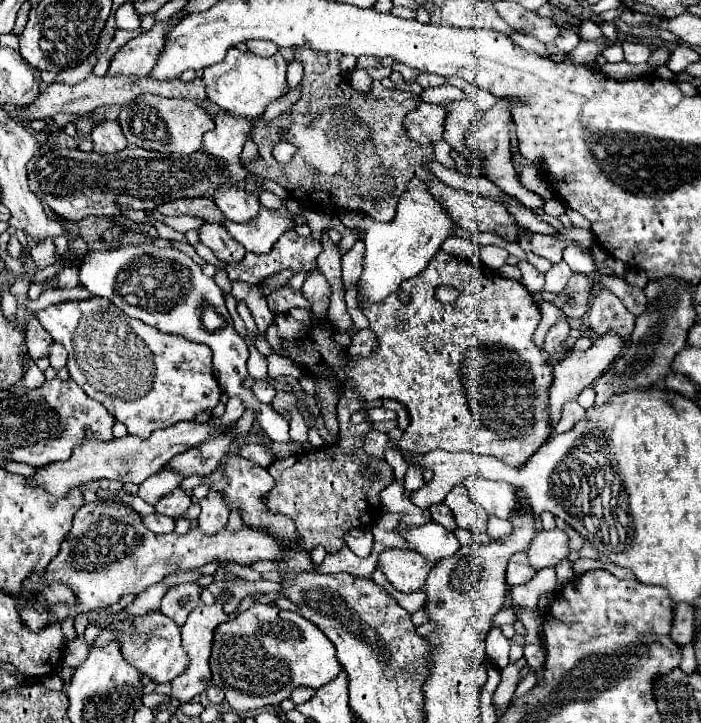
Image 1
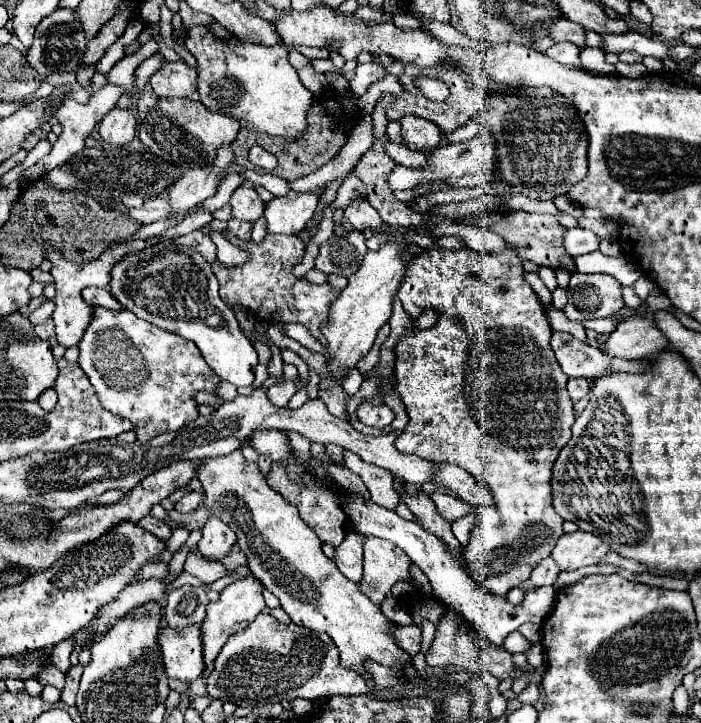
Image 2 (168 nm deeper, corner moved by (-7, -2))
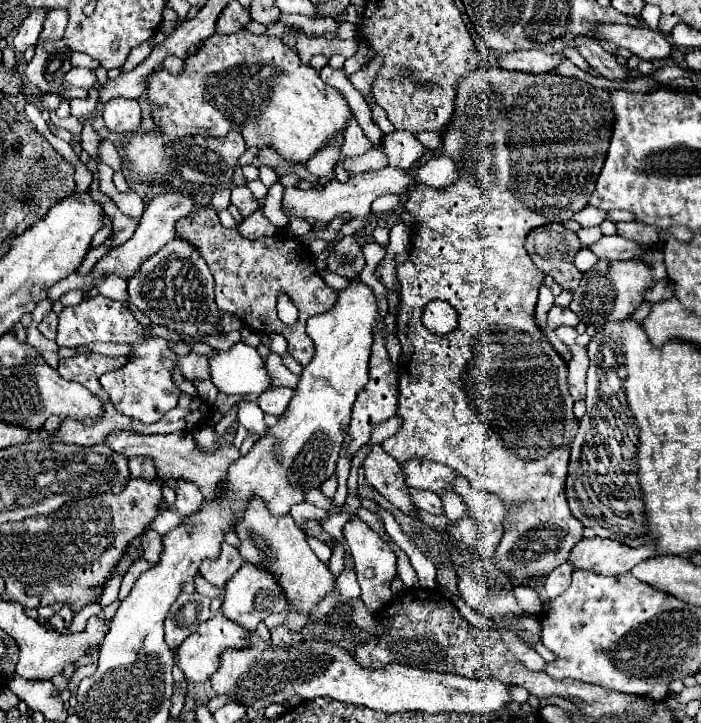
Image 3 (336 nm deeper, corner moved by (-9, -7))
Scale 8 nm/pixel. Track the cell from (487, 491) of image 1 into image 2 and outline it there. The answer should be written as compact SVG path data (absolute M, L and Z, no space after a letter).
M442 464L440 472L432 482L448 486L458 498L470 502L472 506L482 506L482 504L494 506L494 496L490 494L490 490L482 488L480 482L474 482L472 474L466 474L466 470L454 464Z

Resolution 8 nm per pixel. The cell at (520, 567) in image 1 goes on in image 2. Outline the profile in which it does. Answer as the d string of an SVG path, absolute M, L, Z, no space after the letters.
M544 558L542 562L538 562L538 566L534 566L528 582L532 584L532 588L546 586L546 584L554 584L558 572L560 572L560 570L558 570L558 566L554 564L554 560L552 560L552 558Z

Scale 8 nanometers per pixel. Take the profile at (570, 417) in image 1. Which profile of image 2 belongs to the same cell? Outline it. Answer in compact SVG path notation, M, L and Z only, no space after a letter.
M570 378L568 380L568 392L572 402L578 402L582 396L586 396L590 390L590 384L586 378Z

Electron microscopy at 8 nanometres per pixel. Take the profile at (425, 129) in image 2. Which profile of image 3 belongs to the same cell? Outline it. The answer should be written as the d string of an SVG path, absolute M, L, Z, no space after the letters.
M408 131L384 135L380 149L388 157L388 165L396 169L410 169L424 155L424 145Z

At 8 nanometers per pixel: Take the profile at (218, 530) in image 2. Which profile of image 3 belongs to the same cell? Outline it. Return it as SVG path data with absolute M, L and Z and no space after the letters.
M222 543L222 551L218 559L208 559L200 565L200 575L216 585L216 587L224 587L228 579L232 579L232 575L240 569L242 565L242 557L238 553L238 549L230 547L228 543Z

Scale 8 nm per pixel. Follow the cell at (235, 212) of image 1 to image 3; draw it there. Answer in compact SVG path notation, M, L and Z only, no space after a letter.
M234 187L232 189L232 203L240 209L240 213L244 217L248 217L250 213L254 213L258 209L258 201L254 199L254 195L250 193L248 187Z

